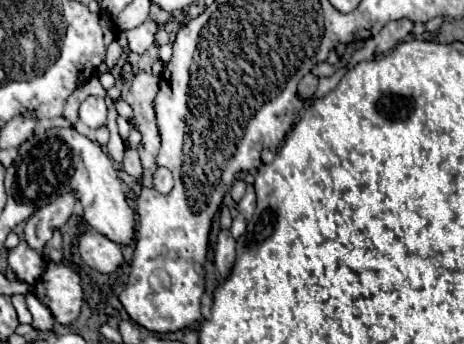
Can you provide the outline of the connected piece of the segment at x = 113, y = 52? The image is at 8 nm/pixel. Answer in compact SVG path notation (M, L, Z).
M112 41L112 43L108 45L108 49L106 49L106 57L104 57L104 61L98 65L98 73L106 73L108 69L112 69L112 67L118 63L118 59L120 59L122 53L124 53L122 47L120 47L116 41Z

